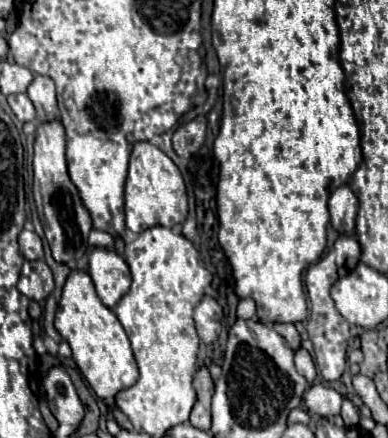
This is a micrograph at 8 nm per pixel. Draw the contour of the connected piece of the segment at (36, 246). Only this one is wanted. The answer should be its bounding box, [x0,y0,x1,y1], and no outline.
[18,231,44,261]

